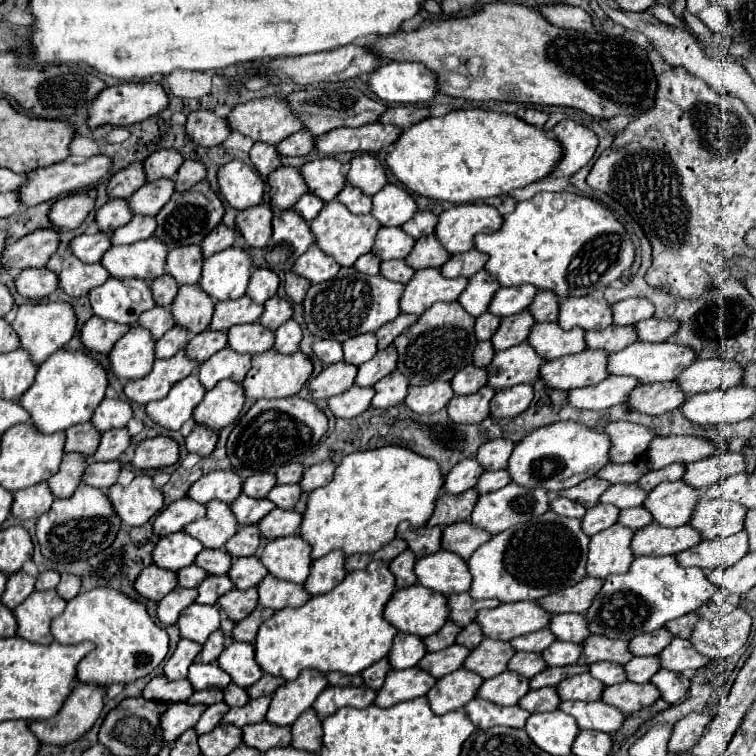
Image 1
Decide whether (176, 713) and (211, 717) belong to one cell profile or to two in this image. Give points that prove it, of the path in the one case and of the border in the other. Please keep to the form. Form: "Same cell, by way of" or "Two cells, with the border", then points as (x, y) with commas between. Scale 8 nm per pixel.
Two cells, with the border (194, 728), (194, 725), (196, 725), (196, 723), (200, 720), (202, 713), (204, 713), (204, 711), (207, 709), (207, 706)

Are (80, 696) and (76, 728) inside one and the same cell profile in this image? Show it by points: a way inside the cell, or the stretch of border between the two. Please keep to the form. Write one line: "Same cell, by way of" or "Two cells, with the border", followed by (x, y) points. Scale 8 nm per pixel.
Same cell, by way of (80, 711)

